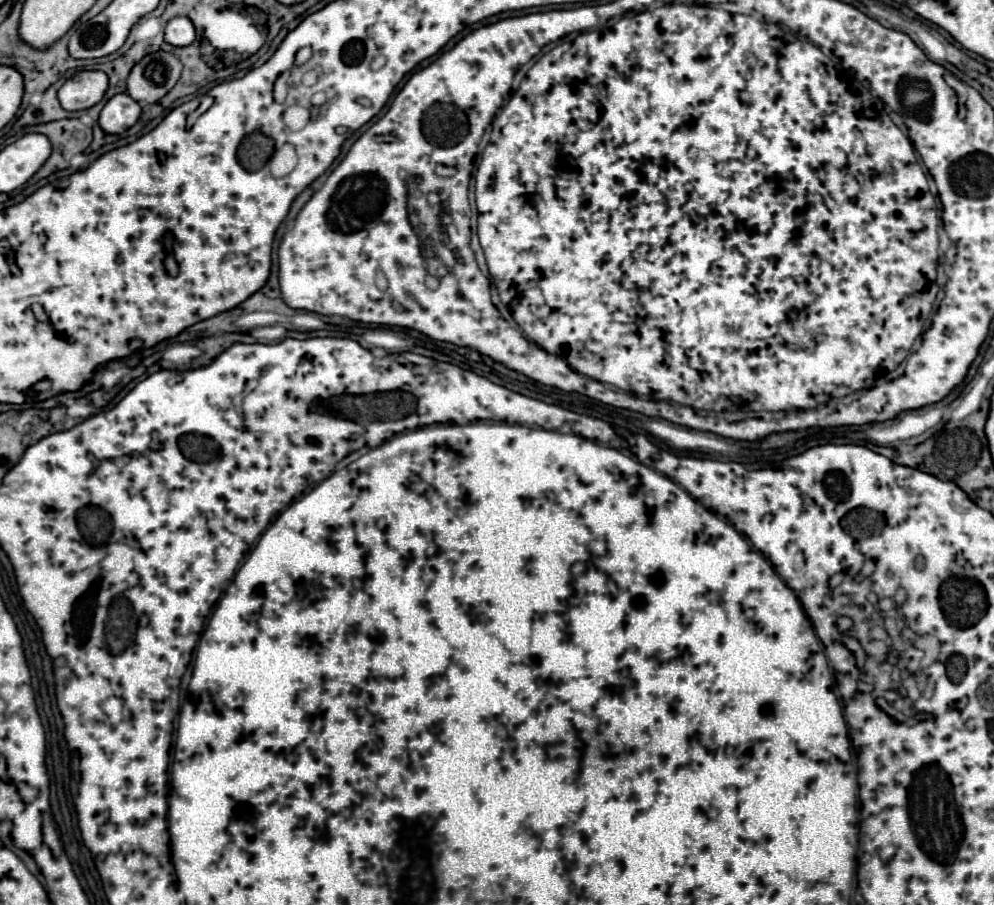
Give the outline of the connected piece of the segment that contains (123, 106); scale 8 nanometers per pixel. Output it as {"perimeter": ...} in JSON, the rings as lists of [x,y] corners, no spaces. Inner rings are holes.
{"perimeter":[[[120,93],[118,97],[112,97],[104,105],[98,123],[104,133],[118,135],[130,129],[138,121],[138,117],[140,117],[140,105],[130,95]]]}

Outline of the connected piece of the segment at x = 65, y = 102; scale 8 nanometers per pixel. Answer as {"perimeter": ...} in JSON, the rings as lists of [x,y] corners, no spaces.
{"perimeter":[[[78,71],[58,91],[60,105],[66,111],[84,111],[102,101],[108,89],[104,71]]]}

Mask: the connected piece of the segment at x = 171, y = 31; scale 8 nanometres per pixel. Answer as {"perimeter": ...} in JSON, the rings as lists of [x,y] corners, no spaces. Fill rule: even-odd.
{"perimeter":[[[174,17],[174,21],[168,21],[166,25],[164,39],[174,47],[188,47],[196,39],[192,21],[188,17]]]}

